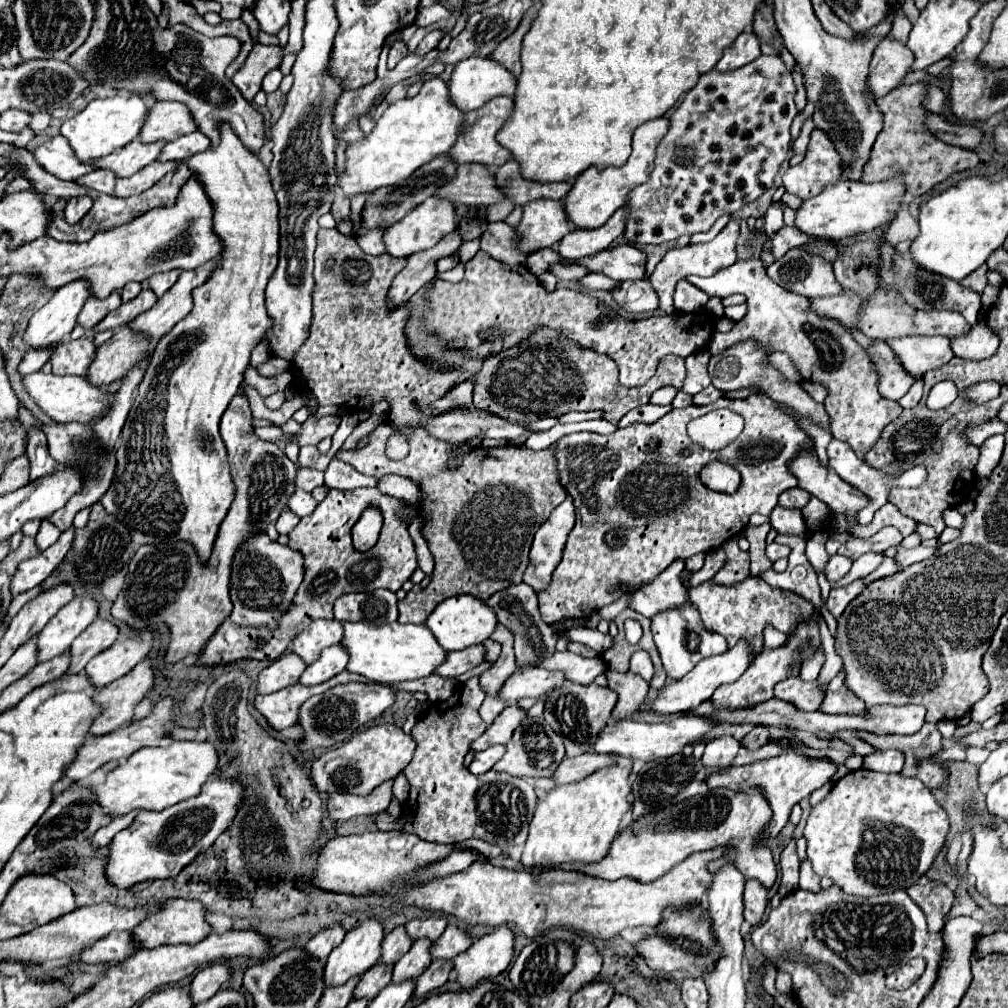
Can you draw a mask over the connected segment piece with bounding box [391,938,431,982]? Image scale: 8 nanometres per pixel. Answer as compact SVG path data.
M421 938L417 942L413 942L411 950L395 964L395 968L393 968L393 980L391 982L415 980L431 964L429 946L431 946L431 942L427 938Z

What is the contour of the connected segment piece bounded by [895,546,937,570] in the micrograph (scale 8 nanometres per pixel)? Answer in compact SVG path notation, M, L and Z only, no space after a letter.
M917 546L917 548L913 548L913 550L899 548L899 552L897 552L897 556L895 556L895 558L897 558L897 562L899 562L899 570L903 570L903 568L907 568L907 566L915 564L915 562L921 562L921 560L931 558L931 556L935 554L935 550L937 550L937 546L933 546L933 548Z

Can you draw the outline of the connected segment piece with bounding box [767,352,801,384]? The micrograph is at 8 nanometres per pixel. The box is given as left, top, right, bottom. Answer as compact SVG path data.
M775 352L775 354L771 354L771 356L767 358L767 362L773 364L773 366L785 376L785 380L789 380L789 382L793 382L793 384L797 384L797 382L801 380L801 376L799 376L799 372L795 370L795 366L791 364L789 356L785 356L785 354L781 354L781 352Z

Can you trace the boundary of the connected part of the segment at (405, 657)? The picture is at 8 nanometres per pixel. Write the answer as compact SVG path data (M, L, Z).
M345 622L343 624L343 644L347 646L351 660L347 664L349 672L363 674L371 682L399 684L405 680L417 680L435 672L443 660L447 660L447 650L441 648L433 632L425 624L383 624L367 626L363 622Z

